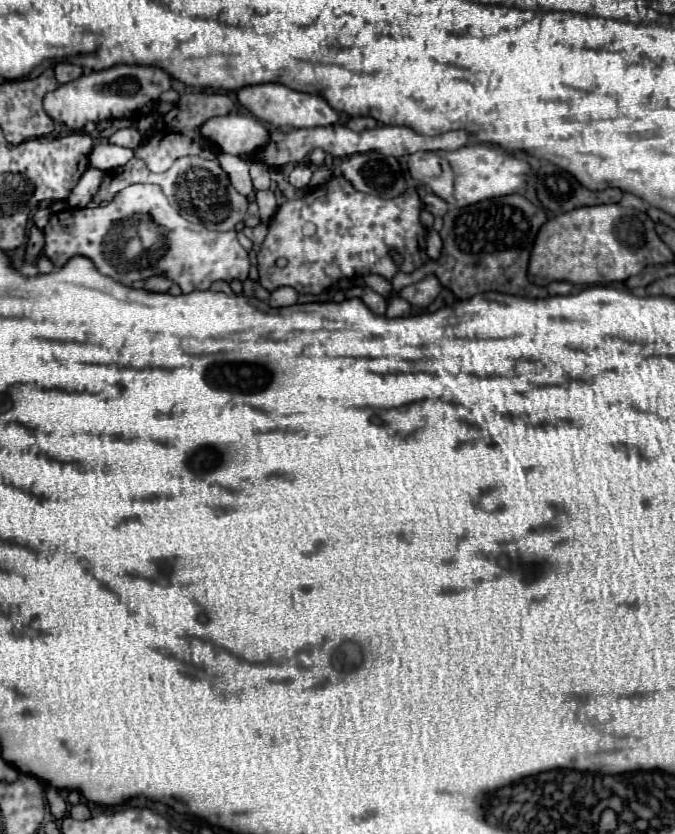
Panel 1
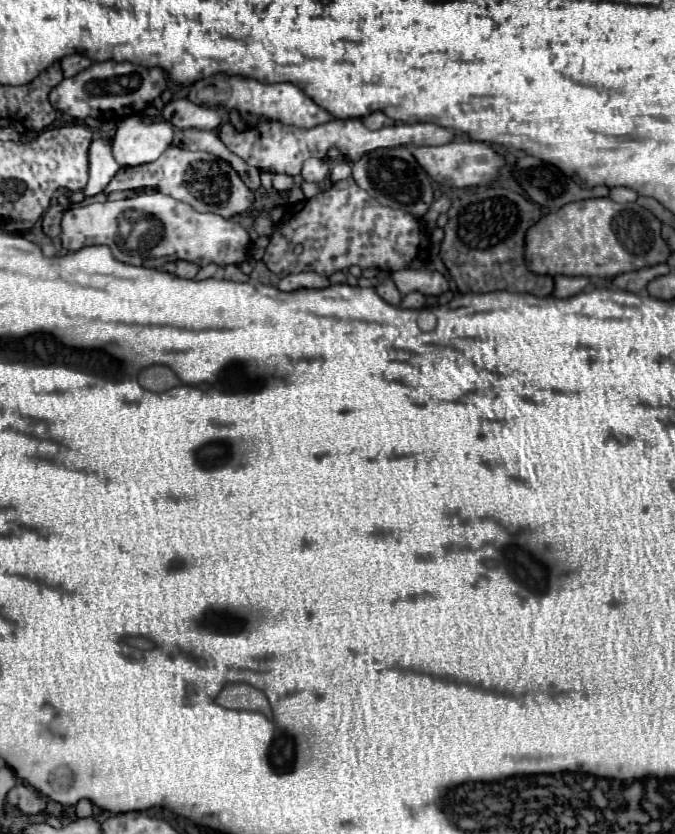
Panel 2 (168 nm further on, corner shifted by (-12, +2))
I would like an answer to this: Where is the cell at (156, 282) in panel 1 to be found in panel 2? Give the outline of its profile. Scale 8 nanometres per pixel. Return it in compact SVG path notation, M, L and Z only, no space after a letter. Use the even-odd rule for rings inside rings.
M173 261L173 263L165 263L161 269L163 269L163 271L167 271L167 273L171 273L171 275L175 275L175 277L181 277L181 279L193 279L193 277L195 277L195 273L199 271L199 267L197 267L197 265L187 263L187 261Z

